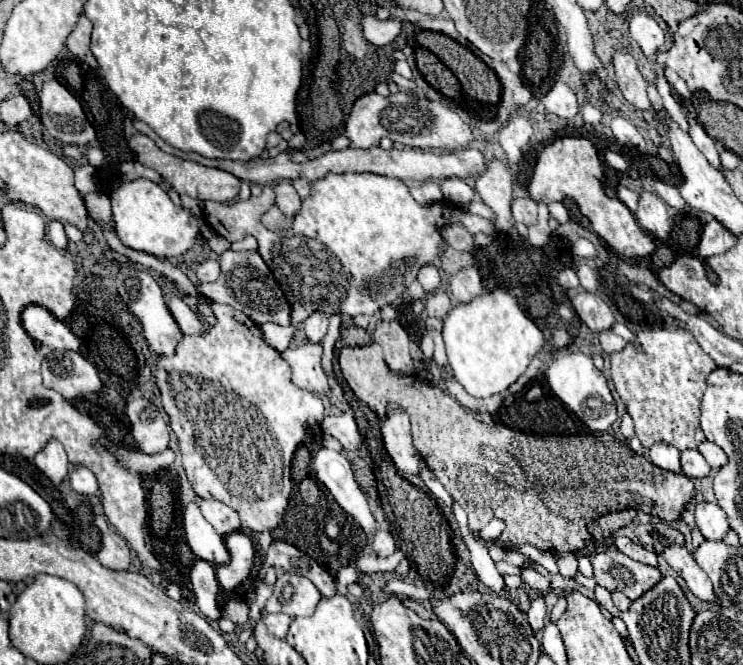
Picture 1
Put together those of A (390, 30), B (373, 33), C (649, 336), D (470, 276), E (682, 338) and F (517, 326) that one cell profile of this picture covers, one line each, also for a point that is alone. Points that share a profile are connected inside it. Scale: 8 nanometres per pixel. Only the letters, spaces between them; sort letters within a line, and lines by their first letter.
A B
C E
D
F

